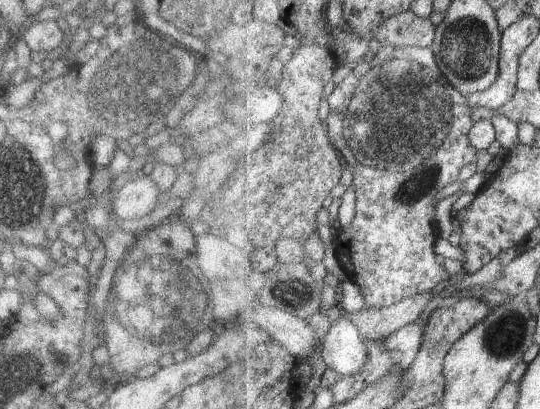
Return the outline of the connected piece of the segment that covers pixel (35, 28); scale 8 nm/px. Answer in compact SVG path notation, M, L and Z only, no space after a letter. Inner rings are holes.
M31 20L31 24L26 31L23 31L20 39L31 51L37 50L46 54L51 49L61 45L63 33L59 30L55 20L41 22Z

